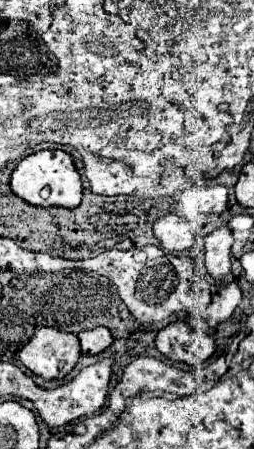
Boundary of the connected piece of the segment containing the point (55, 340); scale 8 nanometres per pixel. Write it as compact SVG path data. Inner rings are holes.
M37 327L19 351L19 361L43 379L65 377L81 355L79 339L57 327Z

